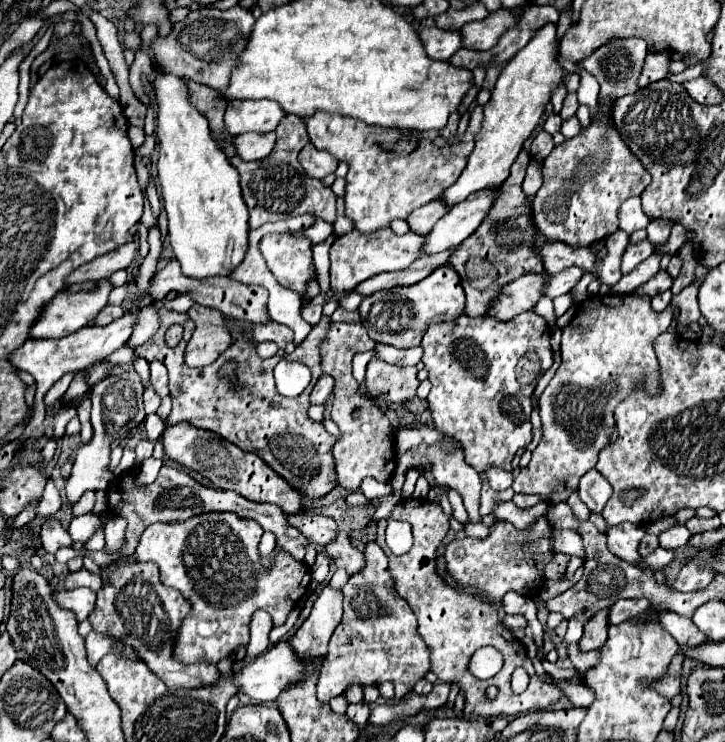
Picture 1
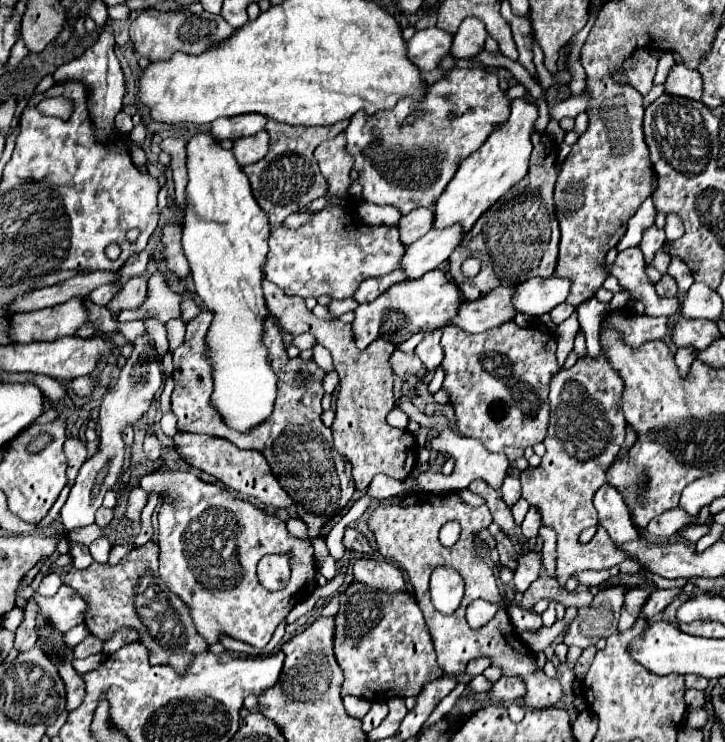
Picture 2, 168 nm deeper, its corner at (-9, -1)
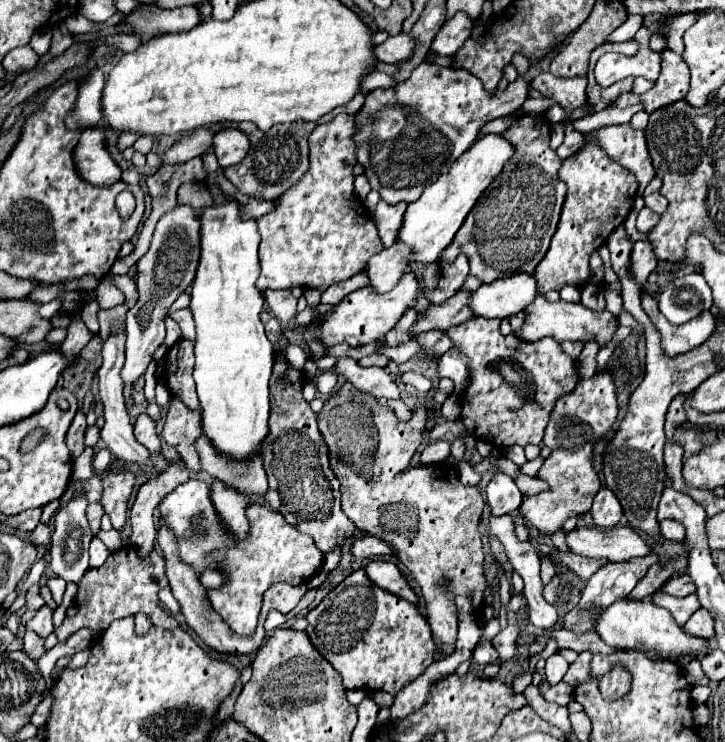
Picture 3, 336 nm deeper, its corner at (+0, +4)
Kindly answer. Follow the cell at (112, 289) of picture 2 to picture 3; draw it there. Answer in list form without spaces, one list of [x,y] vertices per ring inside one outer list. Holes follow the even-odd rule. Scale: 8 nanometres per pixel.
[[[56,298],[43,304],[39,310],[39,314],[45,319],[51,319],[60,310],[62,302],[61,298]]]

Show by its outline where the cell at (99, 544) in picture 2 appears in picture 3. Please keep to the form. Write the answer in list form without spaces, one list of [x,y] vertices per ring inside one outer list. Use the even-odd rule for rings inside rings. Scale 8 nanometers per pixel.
[[[94,537],[92,543],[90,543],[90,565],[92,565],[92,567],[104,565],[106,559],[108,559],[108,555],[110,555],[108,547],[106,547],[98,537]]]

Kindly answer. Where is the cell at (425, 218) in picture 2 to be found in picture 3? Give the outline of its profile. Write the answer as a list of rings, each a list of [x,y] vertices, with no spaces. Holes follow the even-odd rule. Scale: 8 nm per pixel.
[[[382,199],[378,201],[376,209],[372,211],[372,219],[378,227],[378,235],[380,235],[384,247],[390,247],[390,245],[396,243],[396,235],[398,235],[398,229],[402,225],[404,211],[406,211],[404,201],[400,201],[398,205],[388,205]]]

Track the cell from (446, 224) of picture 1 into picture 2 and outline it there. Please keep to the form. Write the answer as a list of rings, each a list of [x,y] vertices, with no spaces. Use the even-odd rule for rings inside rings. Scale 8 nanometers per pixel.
[[[447,226],[443,230],[429,230],[423,238],[407,246],[405,256],[401,260],[401,270],[415,280],[429,270],[435,270],[443,260],[451,256],[455,246],[463,242],[465,234],[459,226]]]

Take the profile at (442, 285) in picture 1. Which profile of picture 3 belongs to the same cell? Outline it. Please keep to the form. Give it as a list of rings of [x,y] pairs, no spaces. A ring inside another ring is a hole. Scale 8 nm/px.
[[[404,273],[404,277],[398,281],[398,285],[388,291],[388,293],[374,293],[370,291],[370,287],[358,289],[354,293],[350,293],[348,297],[344,297],[338,305],[332,307],[332,311],[328,311],[326,315],[322,315],[318,319],[320,325],[320,333],[318,339],[324,347],[334,347],[338,343],[348,343],[352,347],[358,345],[366,345],[370,341],[378,341],[382,339],[402,317],[402,313],[412,307],[412,303],[418,299],[420,295],[420,287],[418,287],[418,279],[414,273]]]

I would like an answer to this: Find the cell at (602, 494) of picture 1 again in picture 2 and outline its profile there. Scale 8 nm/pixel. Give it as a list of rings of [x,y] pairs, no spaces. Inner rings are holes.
[[[603,484],[595,492],[593,502],[595,502],[597,514],[599,514],[599,524],[609,532],[613,544],[623,546],[637,538],[639,530],[631,522],[629,508],[625,506],[621,494],[613,486]]]

